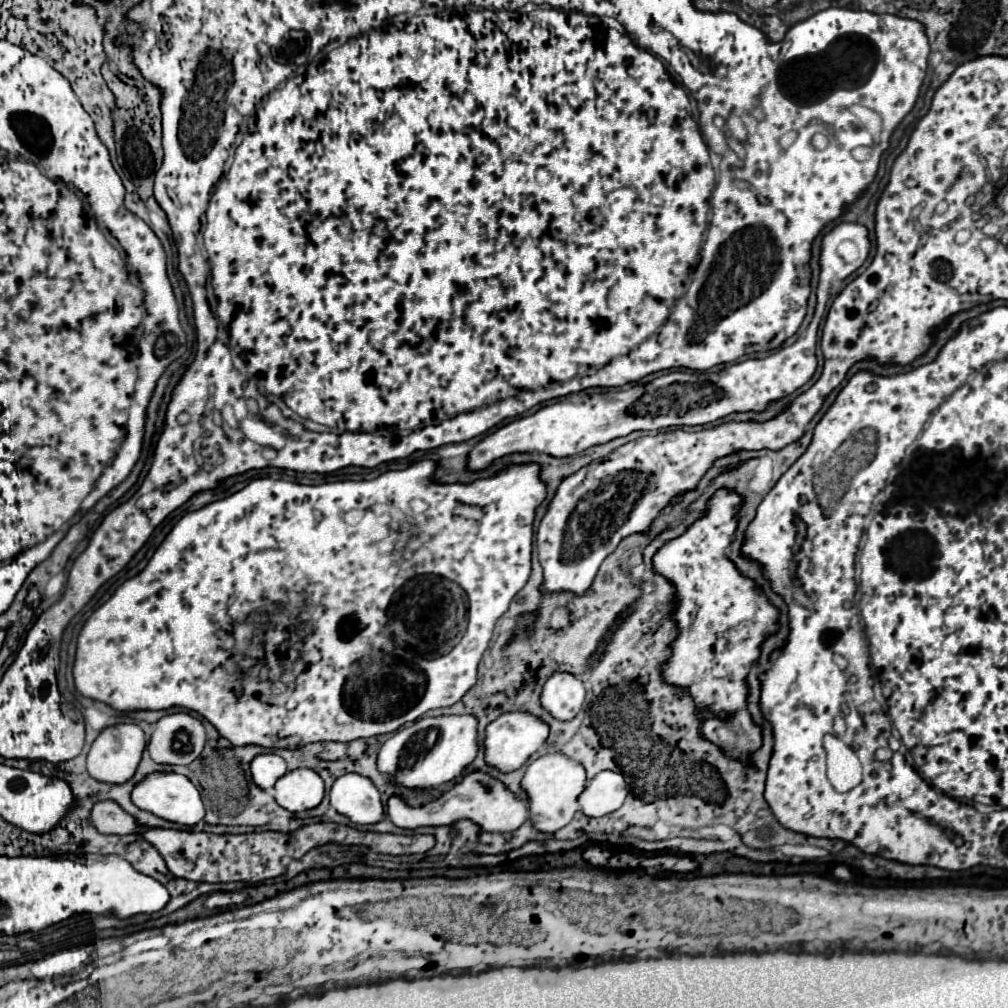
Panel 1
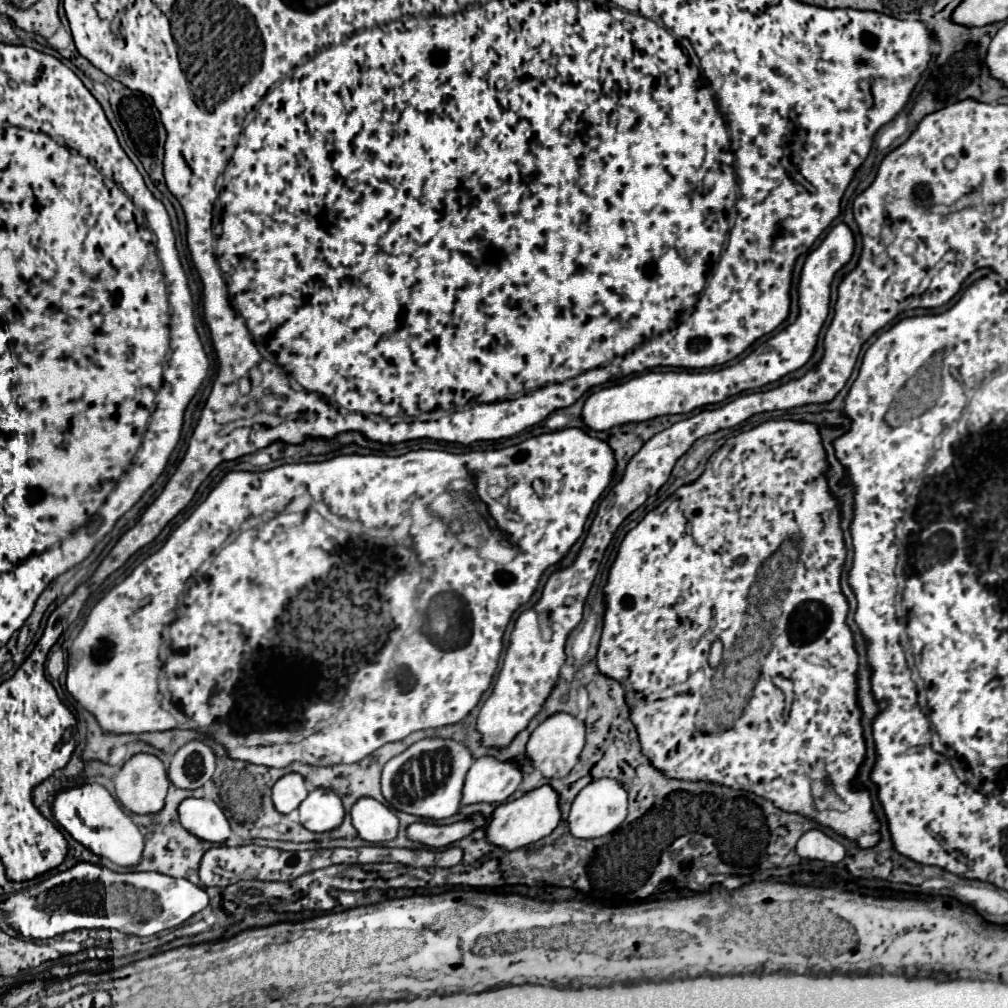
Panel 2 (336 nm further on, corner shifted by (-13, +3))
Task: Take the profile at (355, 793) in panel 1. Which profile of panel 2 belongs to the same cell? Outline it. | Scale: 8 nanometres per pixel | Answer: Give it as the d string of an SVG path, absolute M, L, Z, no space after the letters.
M360 798L350 814L356 832L366 842L388 842L398 834L398 816L374 798Z

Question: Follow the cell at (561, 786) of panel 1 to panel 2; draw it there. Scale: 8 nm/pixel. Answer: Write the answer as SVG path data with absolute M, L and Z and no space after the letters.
M542 786L536 788L528 794L524 794L522 798L516 798L512 802L500 804L492 818L486 824L486 840L498 848L504 850L518 850L524 848L532 842L542 840L544 836L548 836L560 822L560 808L558 808L558 794L550 788L550 786Z

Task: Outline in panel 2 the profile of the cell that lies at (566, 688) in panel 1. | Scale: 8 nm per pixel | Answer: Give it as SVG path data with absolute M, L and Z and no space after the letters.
M554 714L546 722L542 722L530 736L526 744L526 758L532 762L536 770L546 778L564 778L576 766L578 756L584 748L584 722L570 714Z

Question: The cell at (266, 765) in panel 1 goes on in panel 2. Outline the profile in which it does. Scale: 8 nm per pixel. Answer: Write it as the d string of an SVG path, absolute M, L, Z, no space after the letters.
M288 774L280 778L272 788L272 800L280 814L290 814L308 796L306 780L300 774Z

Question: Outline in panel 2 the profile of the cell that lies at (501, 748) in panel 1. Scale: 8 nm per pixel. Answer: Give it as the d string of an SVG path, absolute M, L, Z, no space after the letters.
M492 756L474 760L466 774L462 806L478 802L506 802L522 782L522 772L514 762L498 762Z

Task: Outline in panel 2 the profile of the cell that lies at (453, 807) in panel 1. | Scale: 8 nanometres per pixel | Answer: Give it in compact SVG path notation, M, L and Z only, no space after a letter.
M476 814L468 820L460 820L456 824L450 824L450 826L438 826L432 822L414 822L408 826L406 836L412 842L420 842L420 844L426 844L430 848L444 848L456 840L462 840L474 828L480 828L484 824L486 824L486 818L482 818L480 814Z

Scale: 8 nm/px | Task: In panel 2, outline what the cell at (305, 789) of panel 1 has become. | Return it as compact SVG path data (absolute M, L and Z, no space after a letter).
M316 788L300 804L300 824L310 832L330 832L336 830L344 820L344 806L338 794L332 790Z

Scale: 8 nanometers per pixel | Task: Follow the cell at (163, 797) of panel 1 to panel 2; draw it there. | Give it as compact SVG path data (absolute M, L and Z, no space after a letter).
M188 798L180 804L180 824L204 842L224 844L230 838L230 824L216 802L206 798Z

